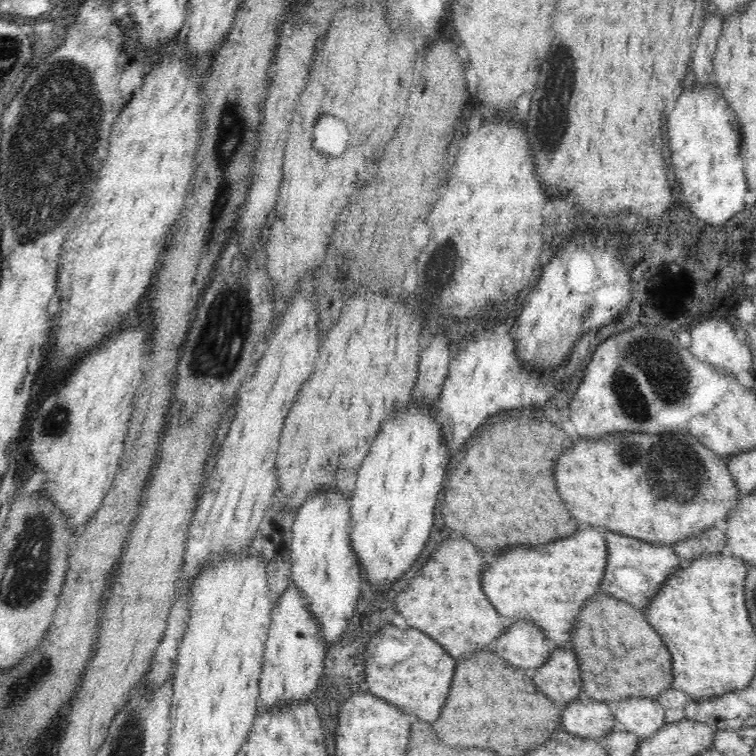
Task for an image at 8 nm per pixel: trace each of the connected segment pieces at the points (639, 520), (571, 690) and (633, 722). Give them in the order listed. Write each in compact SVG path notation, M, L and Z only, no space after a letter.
M624 432L601 436L596 440L582 438L564 450L554 466L556 488L570 514L592 527L619 535L632 536L650 544L673 547L686 538L694 538L716 523L724 523L727 514L740 498L739 490L727 463L721 456L691 434Z
M556 647L549 659L536 669L535 686L557 705L578 698L582 672L575 652L570 647Z
M626 697L613 707L613 715L620 727L633 732L638 739L645 739L656 734L666 723L666 709L652 697Z

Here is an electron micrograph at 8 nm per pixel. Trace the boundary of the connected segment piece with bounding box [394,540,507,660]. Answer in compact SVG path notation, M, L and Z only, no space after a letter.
M446 540L442 542L430 558L420 568L418 576L412 578L412 582L396 596L396 610L402 614L408 626L412 626L420 632L435 640L442 648L446 649L456 660L468 656L474 651L492 648L494 641L505 631L507 621L498 614L492 606L482 588L481 574L484 568L484 558L478 554L472 542L468 540Z

